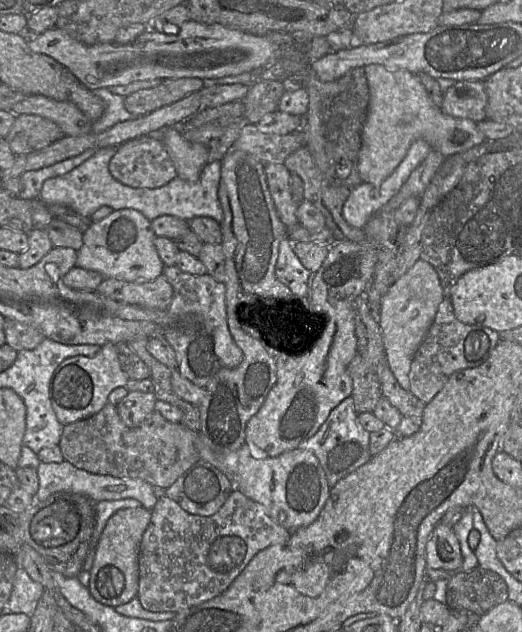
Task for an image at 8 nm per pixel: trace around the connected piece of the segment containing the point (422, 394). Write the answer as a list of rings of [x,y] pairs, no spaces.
[[[444,298],[425,338],[413,356],[408,375],[408,390],[424,404],[429,403],[454,372],[482,365],[499,340],[499,334],[490,328],[458,321],[449,298]]]

